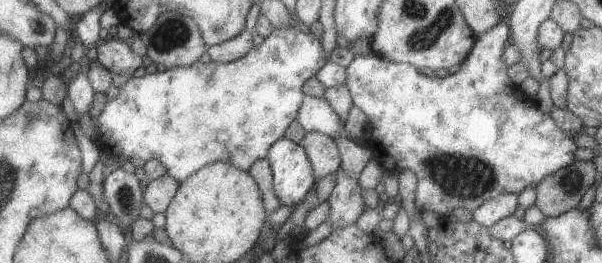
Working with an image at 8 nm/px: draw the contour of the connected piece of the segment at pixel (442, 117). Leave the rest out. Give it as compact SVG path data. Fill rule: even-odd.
M499 21L489 31L476 36L475 45L459 71L448 77L427 76L421 73L419 68L414 65L406 64L405 62L383 61L383 58L375 53L365 54L364 56L356 55L346 69L346 84L351 92L353 104L362 109L367 119L364 129L364 142L367 143L367 147L371 149L371 152L381 160L387 171L399 175L405 169L410 169L415 173L418 181L415 190L415 205L419 212L431 210L437 212L439 217L441 217L450 215L458 207L467 209L467 211L475 211L480 205L498 195L504 193L519 195L527 185L535 187L545 176L575 161L575 151L579 147L574 137L567 132L563 132L549 114L542 113L536 101L527 96L519 85L514 85L510 82L507 74L509 66L504 60L506 45L512 40L509 34L509 27L509 22Z

